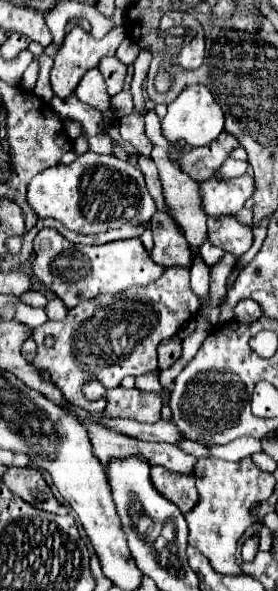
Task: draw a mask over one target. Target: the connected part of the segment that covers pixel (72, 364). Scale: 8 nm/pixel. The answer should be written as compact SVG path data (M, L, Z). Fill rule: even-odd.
M165 268L163 276L157 278L153 284L147 286L133 286L121 294L103 294L93 300L81 302L77 308L71 308L67 318L61 322L49 320L43 326L35 328L33 340L37 342L37 356L33 360L33 366L39 370L45 370L51 380L59 386L59 390L65 394L65 398L79 408L85 408L87 412L101 412L105 408L105 400L89 402L83 394L83 384L91 378L99 380L105 388L117 388L125 376L143 376L149 372L157 372L157 346L159 342L175 336L187 320L191 320L199 310L199 298L191 292L189 286L189 270L187 268ZM45 338L53 338L53 346L45 346Z

